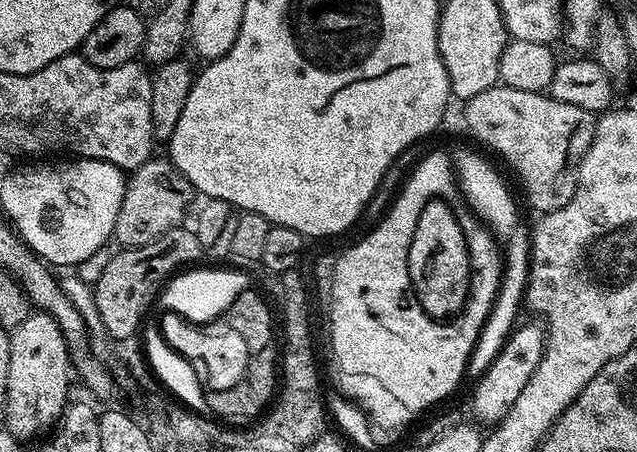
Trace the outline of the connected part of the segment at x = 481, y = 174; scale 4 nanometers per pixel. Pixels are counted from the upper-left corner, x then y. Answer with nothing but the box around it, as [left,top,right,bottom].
[451,147,530,377]

